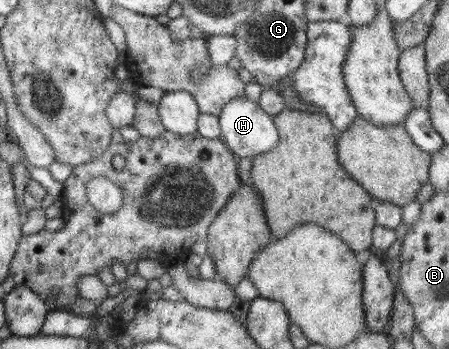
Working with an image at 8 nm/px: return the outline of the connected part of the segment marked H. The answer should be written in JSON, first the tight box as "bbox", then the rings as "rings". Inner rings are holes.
{"bbox":[217,97,277,159],"rings":[[[245,97],[231,99],[217,115],[220,126],[220,140],[237,159],[253,157],[271,151],[277,145],[277,130],[273,117],[266,115],[255,100]]]}

